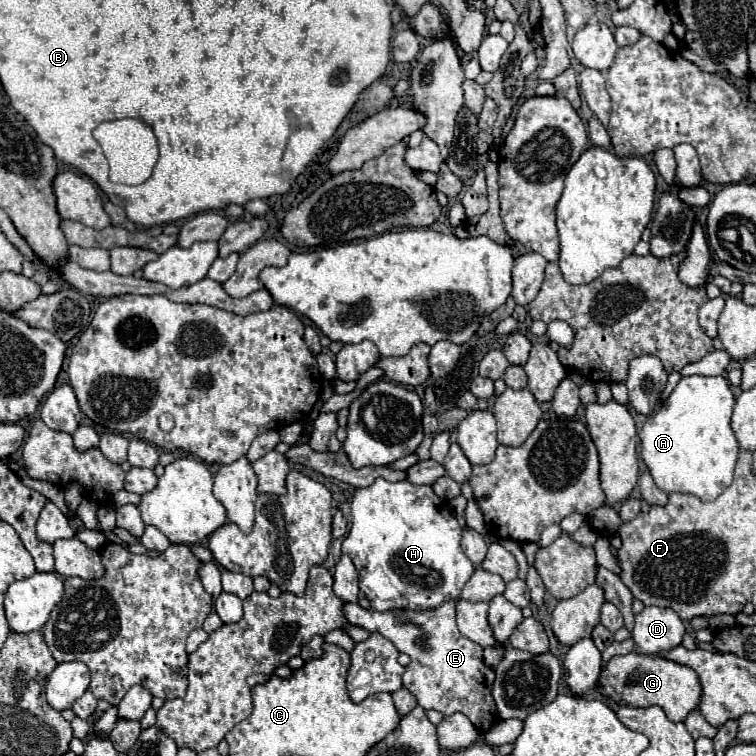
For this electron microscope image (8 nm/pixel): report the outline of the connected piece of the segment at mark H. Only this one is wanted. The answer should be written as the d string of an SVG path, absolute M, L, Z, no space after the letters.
M378 477L370 487L356 489L352 499L352 529L342 543L342 553L350 555L360 577L360 589L366 593L370 605L378 611L388 609L428 609L428 603L410 601L410 595L430 597L440 593L438 603L446 599L458 599L462 585L472 577L474 565L462 553L460 547L462 527L454 513L450 511L448 501L436 497L432 487L412 485L410 481L390 483Z

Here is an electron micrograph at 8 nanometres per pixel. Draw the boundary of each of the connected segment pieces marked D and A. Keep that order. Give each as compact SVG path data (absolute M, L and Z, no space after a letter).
M644 607L644 611L636 615L632 639L638 653L654 655L678 647L684 633L684 621L670 607Z
M682 377L662 407L640 431L642 459L656 485L666 493L690 493L702 501L716 499L732 483L738 439L730 429L734 395L726 377Z

